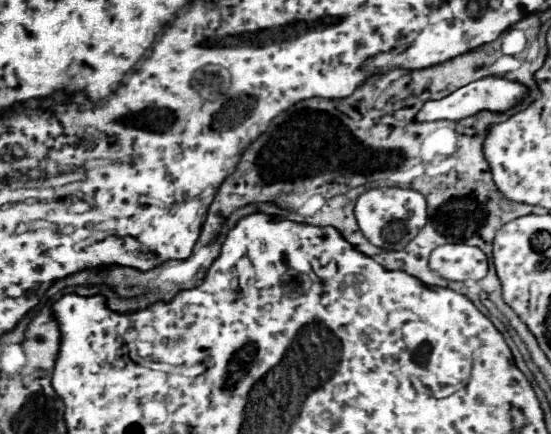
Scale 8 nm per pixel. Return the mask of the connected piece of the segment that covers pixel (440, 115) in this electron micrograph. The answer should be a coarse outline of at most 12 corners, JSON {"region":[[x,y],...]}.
{"region":[[497,76],[427,100],[417,120],[463,120],[505,112],[525,86]]}

